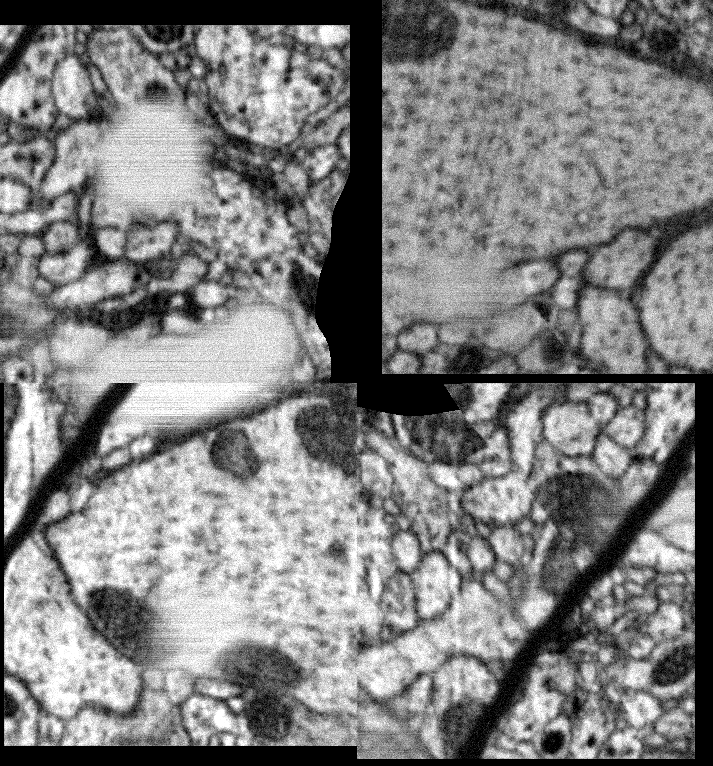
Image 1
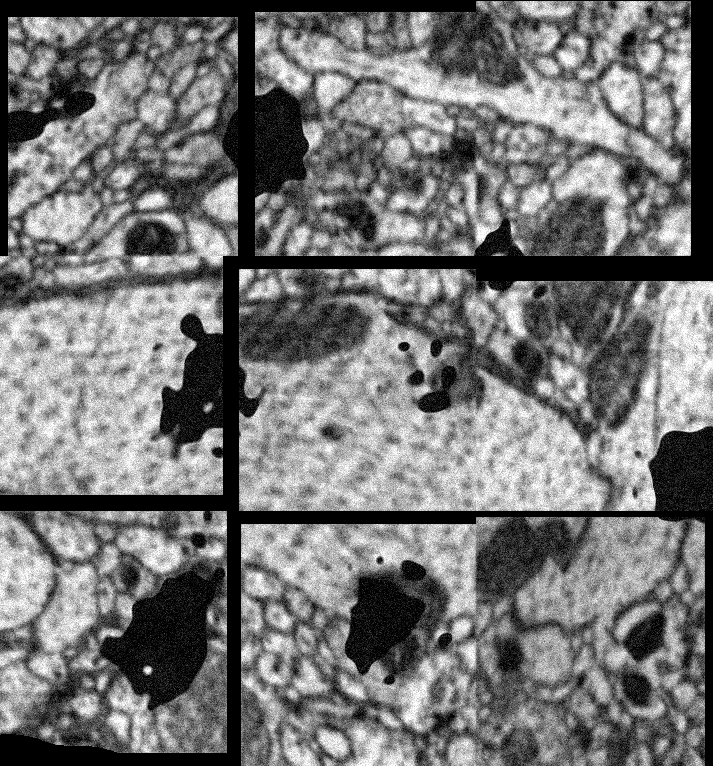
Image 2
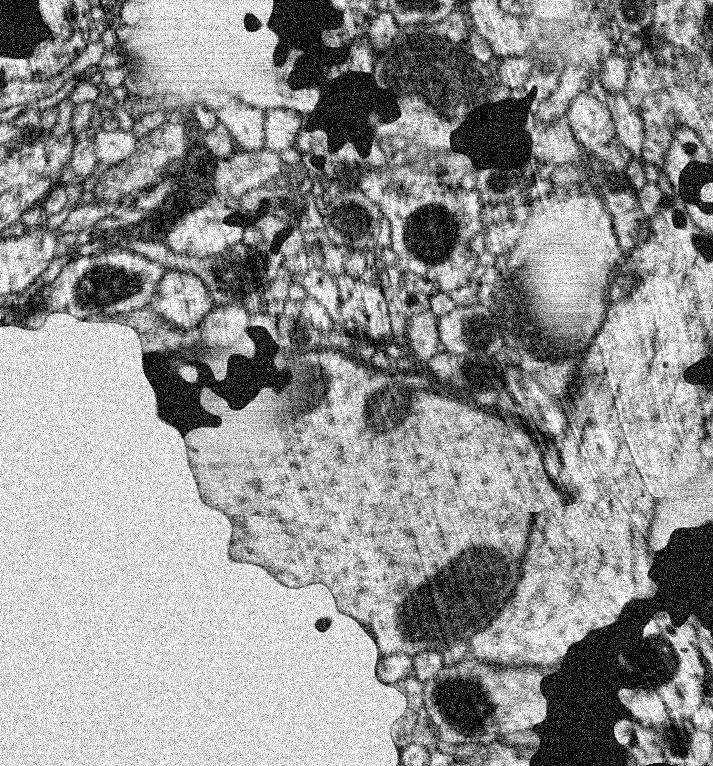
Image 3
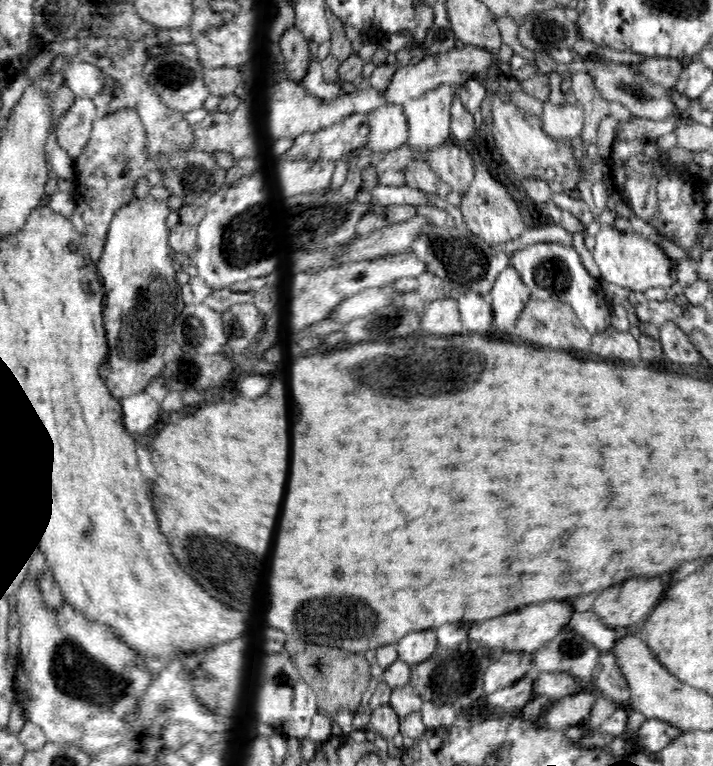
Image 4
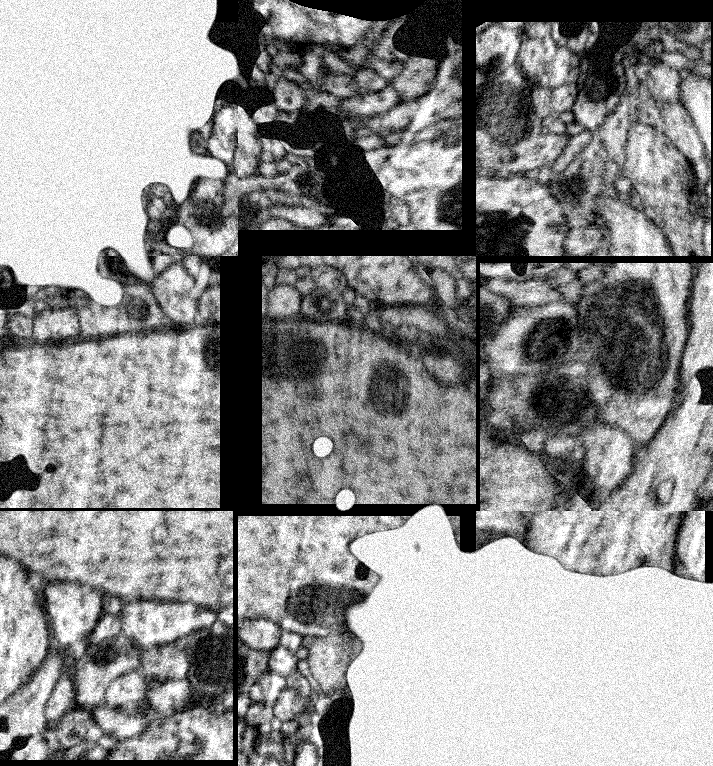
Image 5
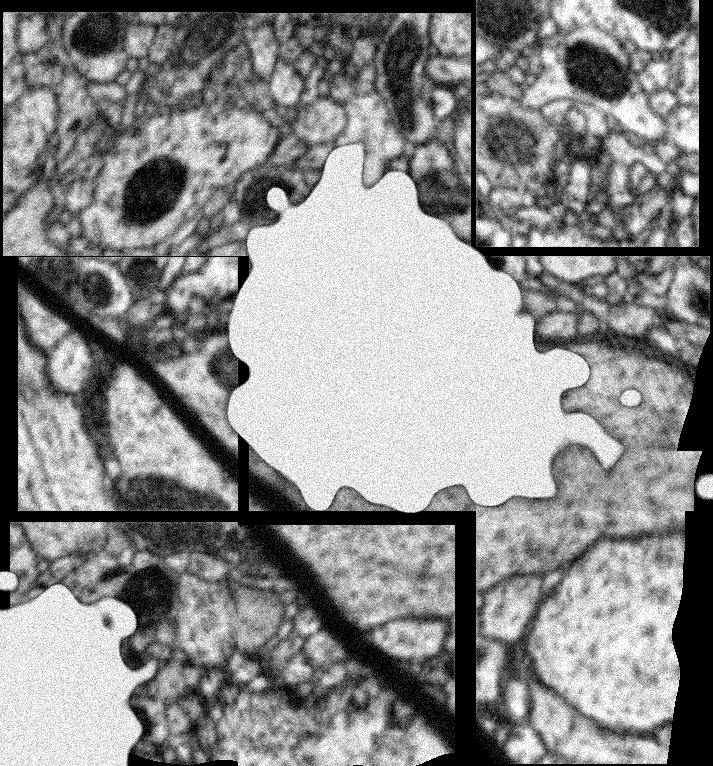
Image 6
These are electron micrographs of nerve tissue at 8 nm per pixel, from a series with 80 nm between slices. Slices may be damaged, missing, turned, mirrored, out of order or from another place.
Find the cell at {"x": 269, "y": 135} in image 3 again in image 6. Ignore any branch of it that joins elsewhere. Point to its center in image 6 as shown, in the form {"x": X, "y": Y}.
{"x": 321, "y": 121}

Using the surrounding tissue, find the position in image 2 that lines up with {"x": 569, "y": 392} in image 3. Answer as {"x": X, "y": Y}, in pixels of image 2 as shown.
{"x": 605, "y": 391}

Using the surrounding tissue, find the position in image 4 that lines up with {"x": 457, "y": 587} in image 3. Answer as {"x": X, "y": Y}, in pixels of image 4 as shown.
{"x": 241, "y": 574}

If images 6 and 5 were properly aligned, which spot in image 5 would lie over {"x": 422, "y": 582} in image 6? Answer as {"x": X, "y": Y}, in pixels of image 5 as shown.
{"x": 165, "y": 565}

